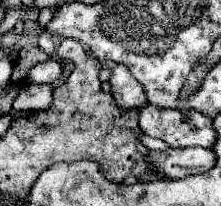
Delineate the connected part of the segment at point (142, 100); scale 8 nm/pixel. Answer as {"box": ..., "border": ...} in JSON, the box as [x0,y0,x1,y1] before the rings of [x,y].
{"box":[110,64,146,110],"border":[[[122,64],[112,66],[112,76],[110,84],[114,86],[114,100],[118,106],[130,110],[130,108],[140,108],[146,104],[146,90],[140,86],[140,82],[130,74],[130,70]]]}

